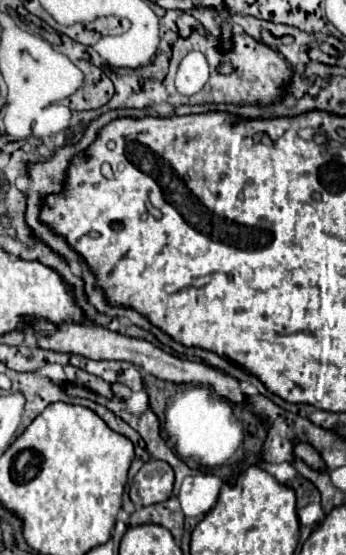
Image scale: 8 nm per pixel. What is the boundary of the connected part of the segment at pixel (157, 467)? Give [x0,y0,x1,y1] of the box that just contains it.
[130,459,174,507]

